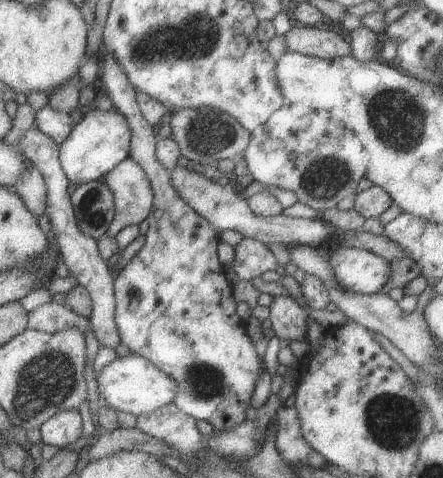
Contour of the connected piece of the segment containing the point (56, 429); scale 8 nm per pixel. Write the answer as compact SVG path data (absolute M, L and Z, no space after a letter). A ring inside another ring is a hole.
M63 411L45 422L40 432L45 444L52 444L66 449L74 444L84 430L84 420L79 411Z

